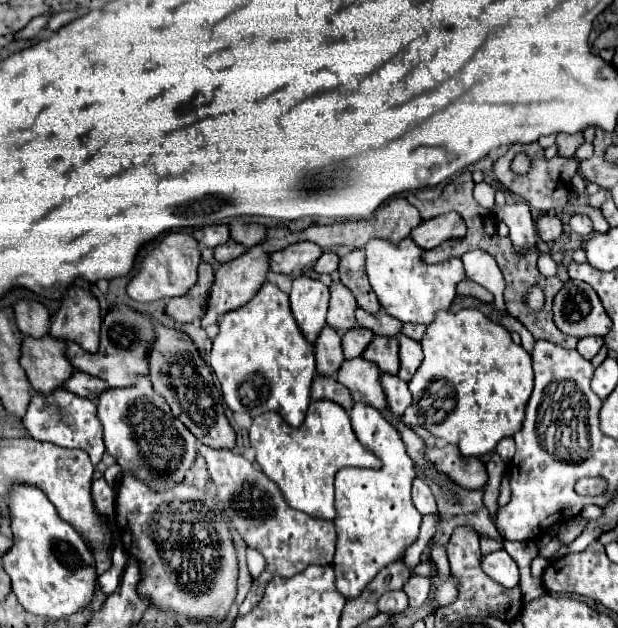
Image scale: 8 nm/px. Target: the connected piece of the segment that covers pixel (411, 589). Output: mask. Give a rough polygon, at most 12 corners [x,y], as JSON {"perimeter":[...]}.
{"perimeter":[[411,574],[405,594],[411,606],[421,606],[431,590],[429,576]]}

